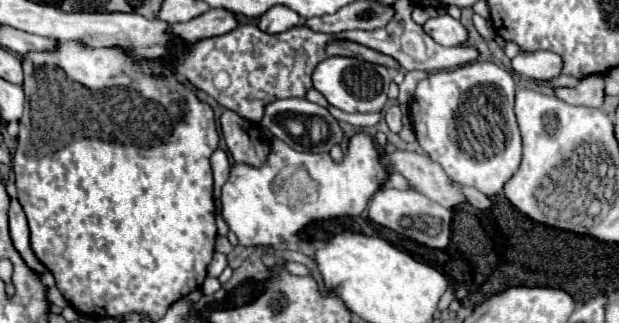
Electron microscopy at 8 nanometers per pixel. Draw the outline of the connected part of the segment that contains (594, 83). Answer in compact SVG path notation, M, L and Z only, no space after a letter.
M593 74L585 80L581 80L575 88L555 88L555 96L569 102L569 104L585 104L585 106L603 106L603 78L599 74Z

